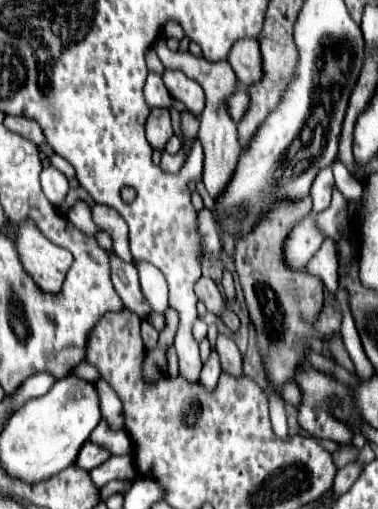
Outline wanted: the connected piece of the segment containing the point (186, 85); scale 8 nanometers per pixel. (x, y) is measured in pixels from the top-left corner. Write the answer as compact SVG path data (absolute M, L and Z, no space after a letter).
M165 70L161 78L163 78L163 84L169 90L171 98L183 102L193 114L201 114L203 112L205 92L195 80L187 78L179 70Z

